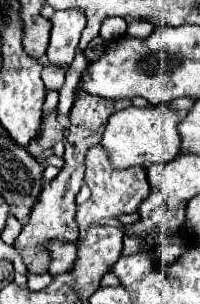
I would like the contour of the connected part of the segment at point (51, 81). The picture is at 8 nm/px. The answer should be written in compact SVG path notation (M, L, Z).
M49 65L43 68L42 79L48 90L59 92L65 81L64 66Z

